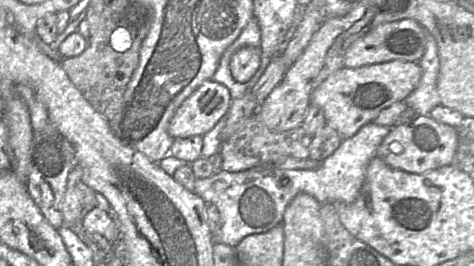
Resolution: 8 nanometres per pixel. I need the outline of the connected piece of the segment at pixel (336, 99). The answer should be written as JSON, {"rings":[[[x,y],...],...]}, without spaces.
{"rings":[[[392,60],[359,68],[342,67],[312,91],[310,103],[323,110],[326,124],[336,130],[343,141],[371,123],[383,109],[404,101],[416,89],[421,76],[418,62]]]}

